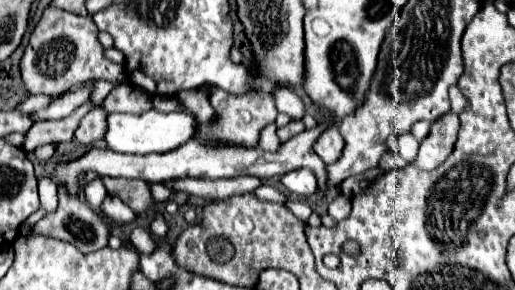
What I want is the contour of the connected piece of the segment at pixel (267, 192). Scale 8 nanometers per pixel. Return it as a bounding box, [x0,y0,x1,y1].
[254,185,287,203]

